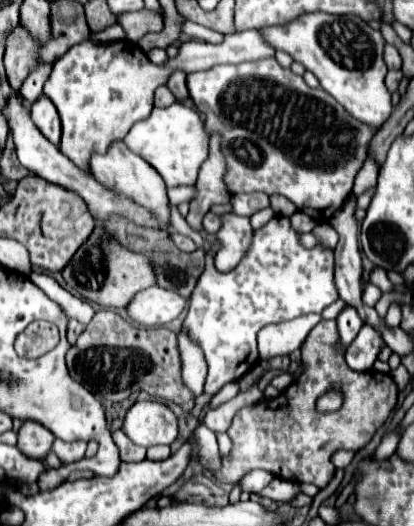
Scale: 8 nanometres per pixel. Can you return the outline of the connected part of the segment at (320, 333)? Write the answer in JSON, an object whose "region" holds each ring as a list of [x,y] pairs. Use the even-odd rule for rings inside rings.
{"region":[[[322,319],[312,329],[312,333],[306,337],[300,351],[302,351],[304,371],[302,371],[300,379],[292,383],[296,387],[280,393],[274,399],[264,399],[262,403],[258,403],[254,407],[240,409],[234,415],[227,431],[233,443],[232,451],[229,456],[222,458],[222,468],[217,473],[218,483],[233,487],[248,472],[254,469],[266,469],[266,471],[274,473],[276,477],[282,477],[288,481],[298,481],[298,483],[314,483],[318,489],[324,489],[330,483],[330,479],[334,477],[334,465],[330,461],[332,453],[336,453],[338,449],[362,449],[372,439],[376,429],[384,425],[390,411],[396,407],[398,387],[394,385],[390,375],[378,373],[378,371],[376,373],[370,371],[370,375],[368,375],[368,373],[358,373],[358,371],[348,369],[348,365],[344,361],[342,347],[340,347],[336,321]],[[330,387],[342,387],[344,405],[334,413],[320,413],[320,411],[316,411],[316,399]]]}

